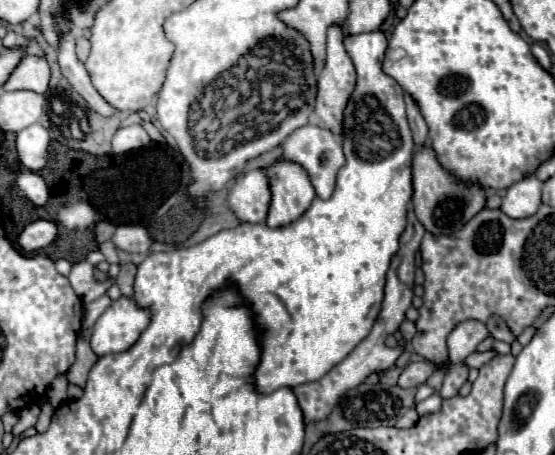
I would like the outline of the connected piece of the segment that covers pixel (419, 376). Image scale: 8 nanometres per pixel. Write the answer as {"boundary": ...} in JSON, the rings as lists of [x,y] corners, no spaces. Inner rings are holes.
{"boundary":[[[412,362],[412,364],[408,364],[404,370],[402,370],[402,374],[400,374],[400,378],[398,378],[398,386],[400,388],[414,388],[414,386],[420,386],[420,384],[424,384],[426,382],[426,378],[430,376],[434,372],[434,364],[430,364],[430,362]]]}

